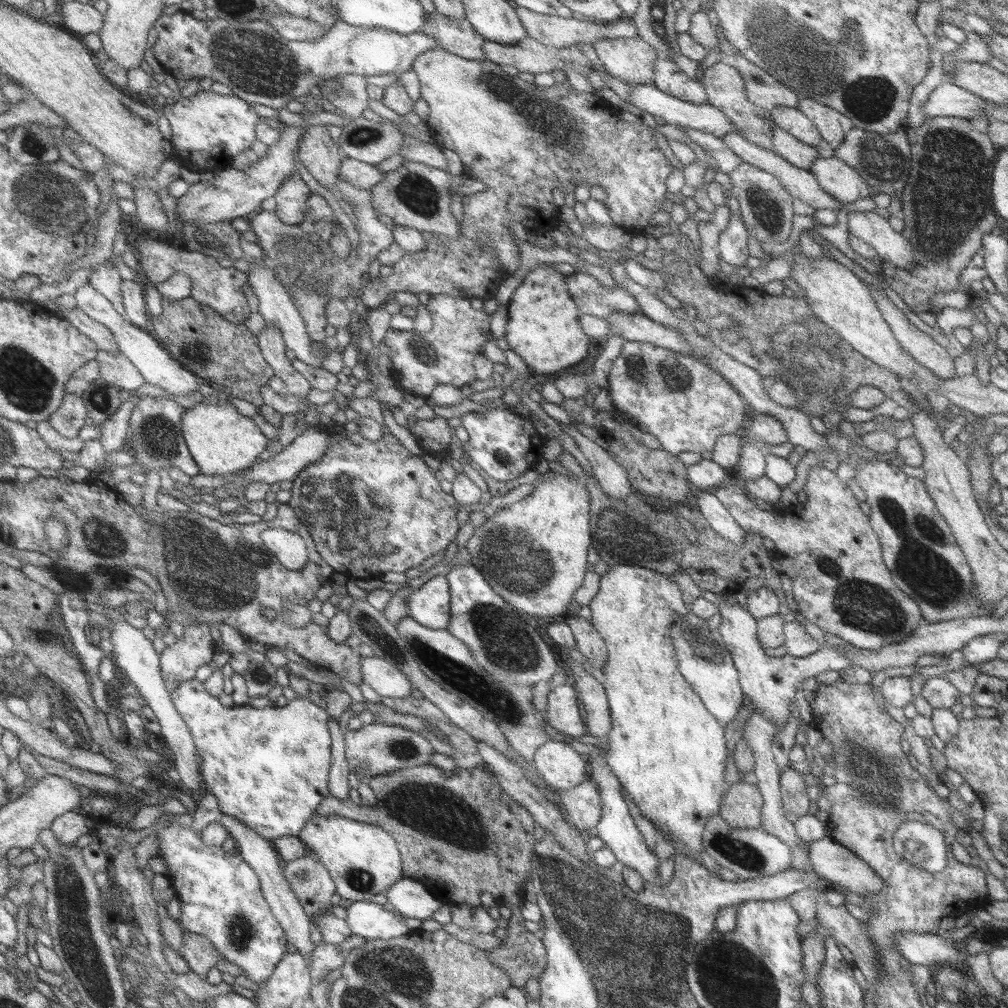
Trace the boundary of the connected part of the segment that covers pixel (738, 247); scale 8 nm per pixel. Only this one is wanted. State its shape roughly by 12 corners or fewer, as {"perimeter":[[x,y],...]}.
{"perimeter":[[739,216],[729,222],[717,241],[719,261],[745,266],[748,232]]}

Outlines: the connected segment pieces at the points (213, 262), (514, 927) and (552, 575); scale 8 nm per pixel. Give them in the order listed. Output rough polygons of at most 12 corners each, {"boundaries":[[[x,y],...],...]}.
{"boundaries":[[[143,236],[132,248],[155,284],[175,273],[190,296],[235,324],[251,310],[247,272]],[[475,767],[371,778],[404,877],[454,904],[511,911],[489,952],[512,987],[543,972],[524,928],[534,819]],[[552,471],[487,518],[469,564],[535,618],[589,568],[588,490]]]}

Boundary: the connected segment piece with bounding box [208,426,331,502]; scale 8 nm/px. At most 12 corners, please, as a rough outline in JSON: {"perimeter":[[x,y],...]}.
{"perimeter":[[308,426],[279,454],[208,489],[217,502],[245,494],[253,481],[294,482],[325,457],[329,436]]}

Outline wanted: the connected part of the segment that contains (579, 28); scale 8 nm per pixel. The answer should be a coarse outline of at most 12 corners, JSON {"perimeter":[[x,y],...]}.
{"perimeter":[[517,8],[526,37],[553,48],[637,38],[629,19],[595,25]]}

